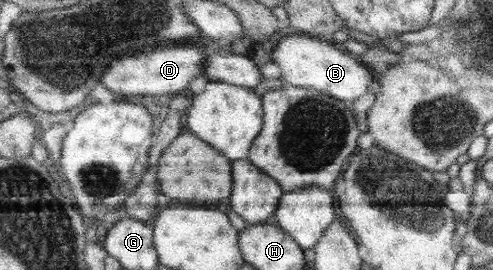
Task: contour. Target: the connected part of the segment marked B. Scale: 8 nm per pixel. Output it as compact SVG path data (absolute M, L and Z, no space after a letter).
M298 33L283 37L273 50L272 60L281 68L284 83L309 87L341 101L357 102L371 92L371 85L375 83L373 68L367 68L363 60L359 62L351 53L329 44L329 40L315 40L315 36L309 38Z

